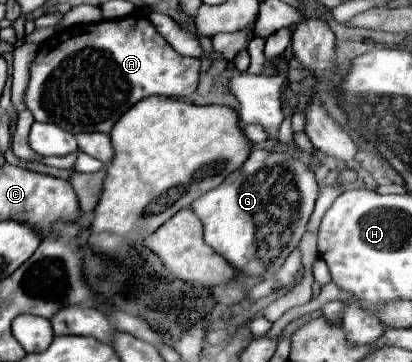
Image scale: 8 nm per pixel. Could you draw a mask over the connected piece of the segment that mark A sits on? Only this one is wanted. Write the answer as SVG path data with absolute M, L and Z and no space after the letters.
M127 16L121 20L107 20L69 28L39 46L39 54L31 64L31 80L25 92L25 104L35 120L53 122L59 128L79 132L105 132L109 134L115 122L139 100L147 96L187 96L199 84L201 62L197 58L181 56L173 46L155 30L147 16Z

